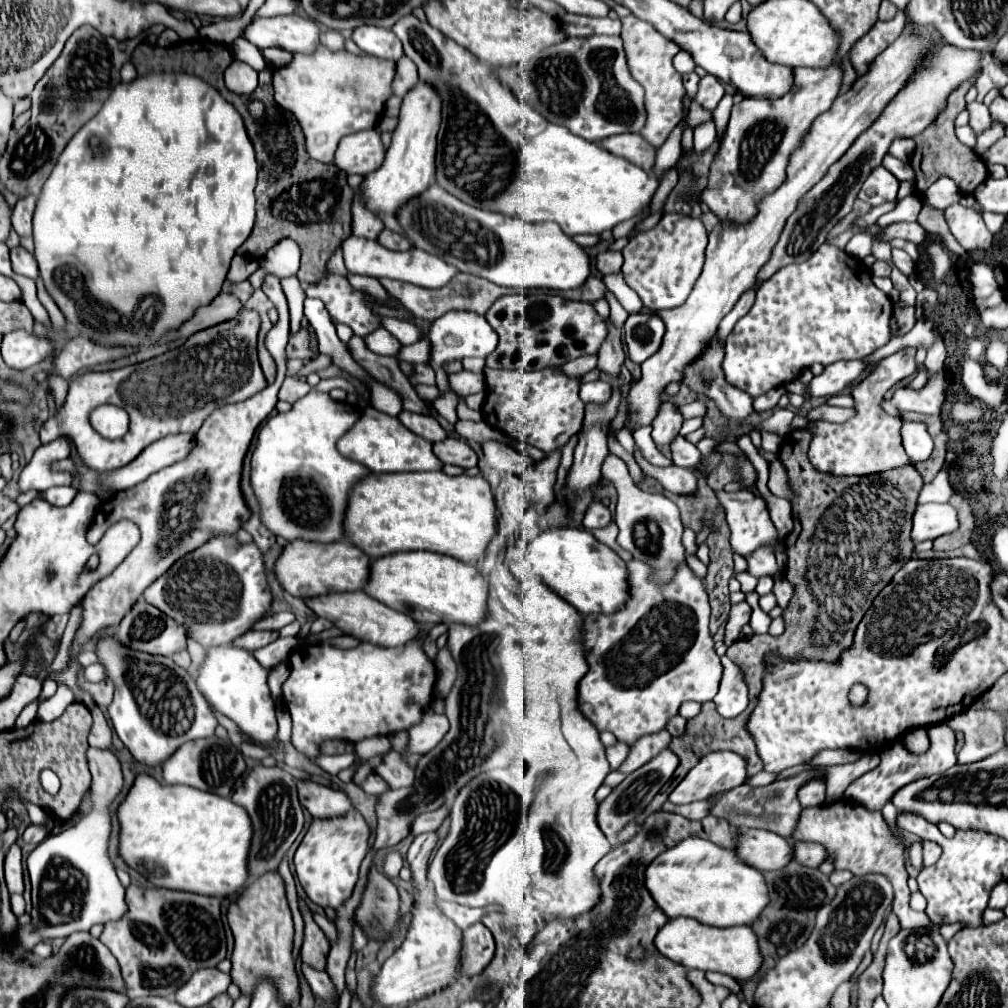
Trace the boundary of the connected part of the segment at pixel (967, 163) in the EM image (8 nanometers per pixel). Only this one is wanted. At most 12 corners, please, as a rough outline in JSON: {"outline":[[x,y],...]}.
{"outline":[[971,83],[915,137],[915,191],[947,175],[963,195],[989,177],[985,161],[955,137]]}

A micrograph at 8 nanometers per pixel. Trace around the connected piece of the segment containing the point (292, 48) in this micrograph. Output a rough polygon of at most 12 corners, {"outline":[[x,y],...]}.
{"outline":[[301,15],[255,19],[243,35],[265,47],[311,55],[321,29]]}

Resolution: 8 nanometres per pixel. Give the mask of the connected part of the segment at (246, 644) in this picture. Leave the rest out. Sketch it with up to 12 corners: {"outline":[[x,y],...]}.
{"outline":[[249,629],[233,641],[247,651],[279,639],[279,631]]}

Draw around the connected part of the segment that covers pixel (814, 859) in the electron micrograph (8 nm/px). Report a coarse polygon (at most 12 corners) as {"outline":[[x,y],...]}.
{"outline":[[795,843],[795,861],[819,867],[827,851],[819,843]]}

